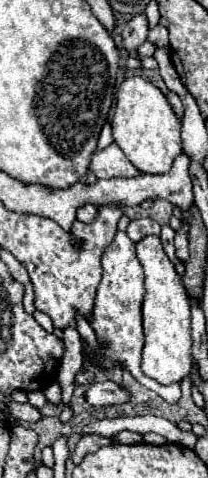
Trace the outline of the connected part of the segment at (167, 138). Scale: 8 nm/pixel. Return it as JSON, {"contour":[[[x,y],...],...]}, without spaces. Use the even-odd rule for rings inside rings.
{"contour":[[[140,76],[126,78],[118,88],[112,134],[126,158],[144,174],[166,174],[172,168],[176,156],[182,154],[178,116],[174,114],[166,96],[152,82]]]}

